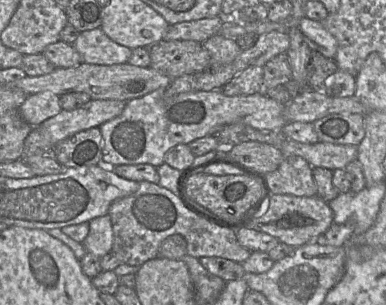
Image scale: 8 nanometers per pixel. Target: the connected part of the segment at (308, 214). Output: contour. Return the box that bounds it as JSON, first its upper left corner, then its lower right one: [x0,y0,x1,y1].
[247,194,333,248]

